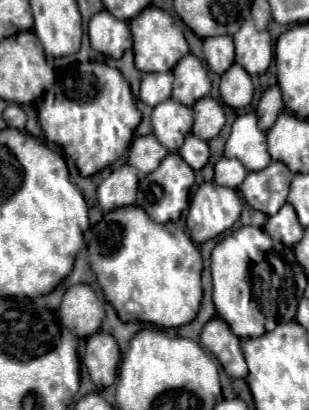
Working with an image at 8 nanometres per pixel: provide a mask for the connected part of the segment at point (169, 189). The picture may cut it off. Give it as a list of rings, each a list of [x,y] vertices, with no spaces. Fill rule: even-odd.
[[[168,154],[152,174],[140,178],[136,204],[148,210],[148,214],[152,214],[156,222],[176,222],[190,202],[192,184],[194,184],[194,170],[178,154]]]

